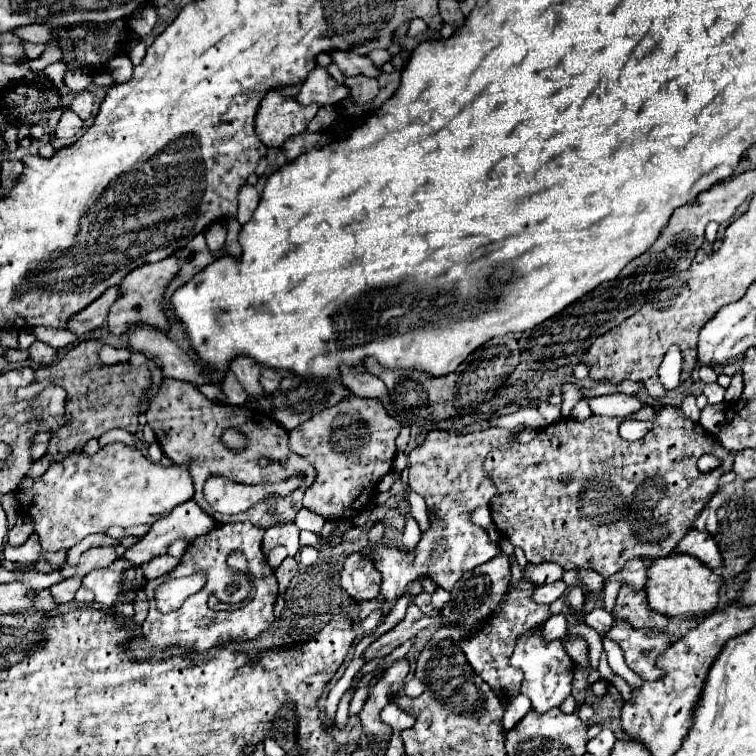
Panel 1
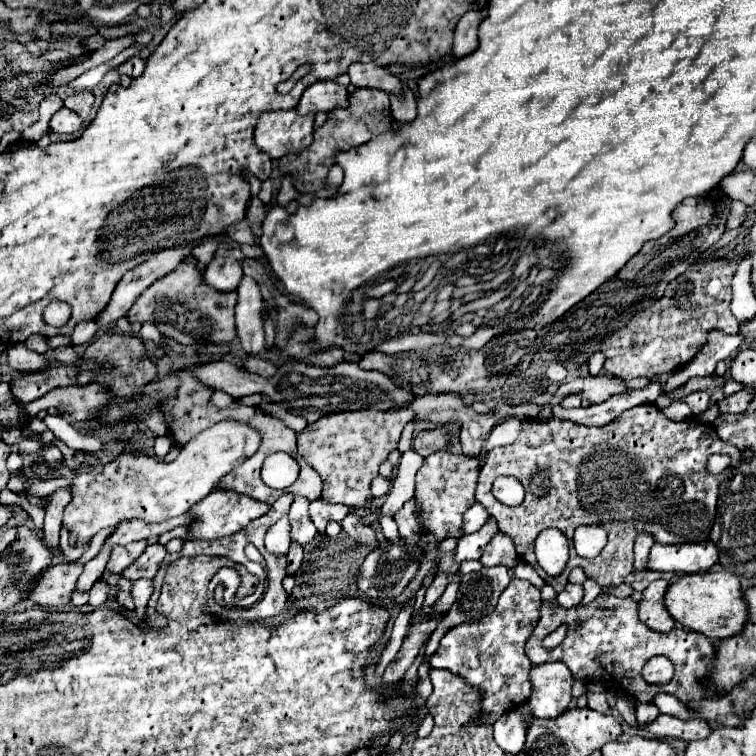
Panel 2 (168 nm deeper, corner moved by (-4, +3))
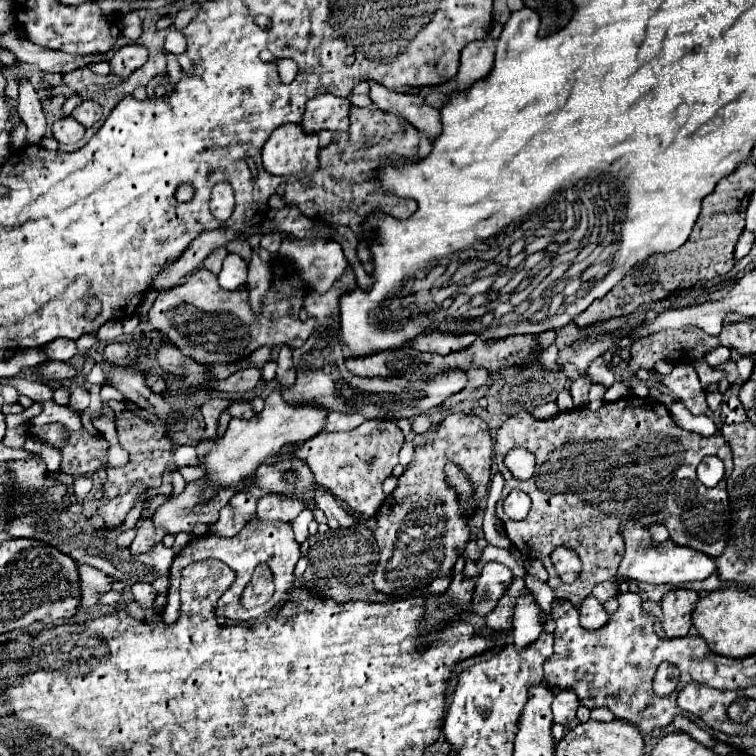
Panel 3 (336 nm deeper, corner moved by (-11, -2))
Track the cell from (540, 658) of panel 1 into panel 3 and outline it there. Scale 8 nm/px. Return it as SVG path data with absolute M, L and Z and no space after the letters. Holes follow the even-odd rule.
M559 691L553 699L553 721L561 725L569 725L575 719L577 707L579 707L579 699L575 699L573 691Z

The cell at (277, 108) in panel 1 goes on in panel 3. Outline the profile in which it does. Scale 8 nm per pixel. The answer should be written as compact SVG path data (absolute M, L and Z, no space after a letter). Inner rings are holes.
M283 125L273 131L263 147L263 167L271 175L293 175L307 177L319 167L319 139L317 135L307 135L301 125Z

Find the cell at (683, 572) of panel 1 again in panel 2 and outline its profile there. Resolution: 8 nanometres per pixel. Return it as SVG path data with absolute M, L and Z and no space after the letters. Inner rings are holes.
M698 572L698 574L682 574L672 580L664 594L664 604L668 614L678 620L682 626L702 632L712 640L728 638L744 626L746 606L742 602L742 588L738 576L732 572Z

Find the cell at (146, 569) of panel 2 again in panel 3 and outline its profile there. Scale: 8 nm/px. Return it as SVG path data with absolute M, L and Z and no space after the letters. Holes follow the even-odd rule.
M39 455L29 457L27 461L11 461L7 465L7 471L11 473L11 483L13 483L13 491L15 495L9 497L7 501L7 517L9 523L5 527L5 531L11 537L31 537L31 539L39 539L39 541L47 541L57 543L57 549L65 555L69 555L71 559L75 559L77 563L87 563L93 565L101 571L105 571L107 575L115 577L115 579L123 579L131 585L137 581L147 581L153 583L157 575L167 575L169 567L175 559L175 551L167 549L165 545L155 545L149 553L141 553L141 555L131 555L131 551L127 547L117 547L113 543L109 543L103 537L97 537L95 533L85 533L83 529L79 529L73 521L73 517L67 515L65 507L65 499L67 499L67 487L59 481L53 481L49 477L49 469L43 463L43 459Z

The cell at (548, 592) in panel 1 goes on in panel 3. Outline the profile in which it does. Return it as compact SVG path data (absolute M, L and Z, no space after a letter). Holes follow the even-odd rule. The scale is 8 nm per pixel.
M589 595L583 603L581 603L581 625L585 629L601 629L603 625L607 625L609 621L609 615L607 611L603 609L601 601L597 601L593 595Z

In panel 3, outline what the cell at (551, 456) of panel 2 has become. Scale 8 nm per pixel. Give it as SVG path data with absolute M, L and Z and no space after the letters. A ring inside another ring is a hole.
M623 397L615 403L603 403L597 411L591 409L571 409L561 411L557 417L539 421L533 419L527 411L519 411L515 417L509 417L499 429L497 429L497 441L495 441L495 461L499 465L499 473L505 479L505 489L501 495L501 501L513 491L519 489L531 497L531 509L529 515L523 521L515 521L505 517L503 507L497 505L497 517L505 525L505 533L509 541L523 553L523 557L541 559L545 567L551 565L551 553L557 547L573 549L581 563L583 571L575 579L573 585L563 585L559 575L549 575L549 587L555 591L557 599L567 599L573 605L581 605L581 601L591 595L593 587L599 585L599 581L609 581L615 577L617 567L621 563L625 545L623 537L619 535L619 525L627 521L639 521L643 525L651 523L663 523L671 539L677 545L691 547L695 551L701 551L713 559L717 559L725 545L727 545L727 533L729 533L729 497L725 491L725 481L719 481L717 487L707 489L697 479L695 469L701 463L703 457L715 455L721 457L725 463L725 473L733 471L733 455L731 447L723 439L721 433L715 433L711 437L703 437L699 433L691 433L675 425L671 419L669 409L659 403L653 397ZM523 447L531 451L537 459L535 473L529 481L517 481L509 475L509 469L503 465L503 457L515 449Z

